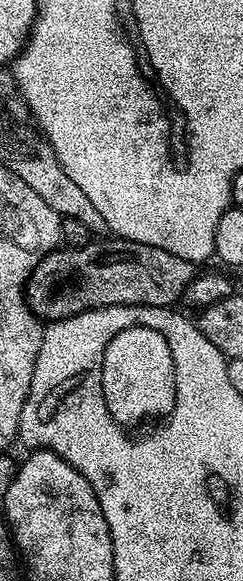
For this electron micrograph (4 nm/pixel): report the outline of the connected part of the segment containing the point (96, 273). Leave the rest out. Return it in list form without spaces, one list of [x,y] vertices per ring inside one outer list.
[[[95,238],[79,248],[60,246],[50,252],[42,262],[31,271],[27,279],[27,305],[40,321],[64,320],[73,314],[88,312],[94,308],[132,304],[133,306],[161,306],[169,308],[178,305],[183,298],[185,286],[193,282],[197,268],[192,261],[177,258],[169,250],[157,250],[157,246],[145,246],[141,242],[118,238]]]

